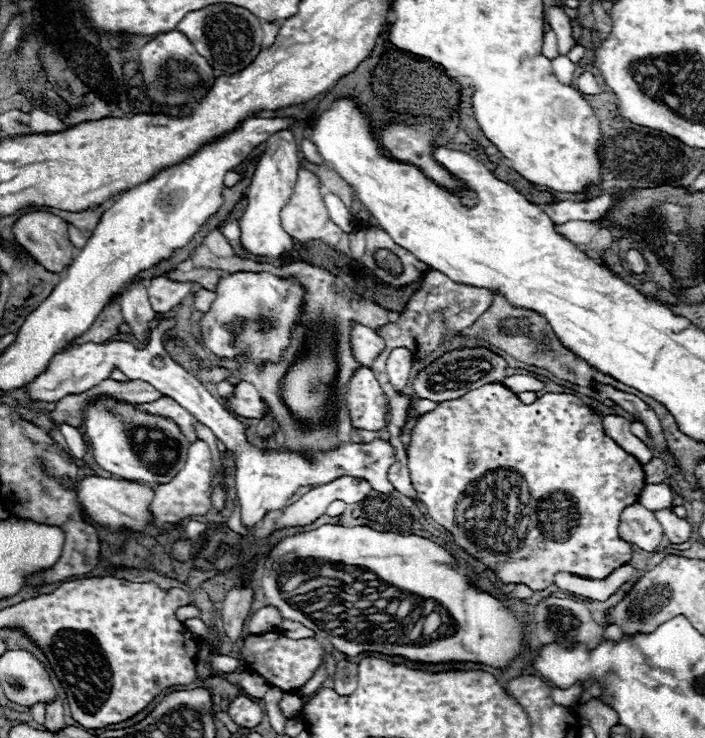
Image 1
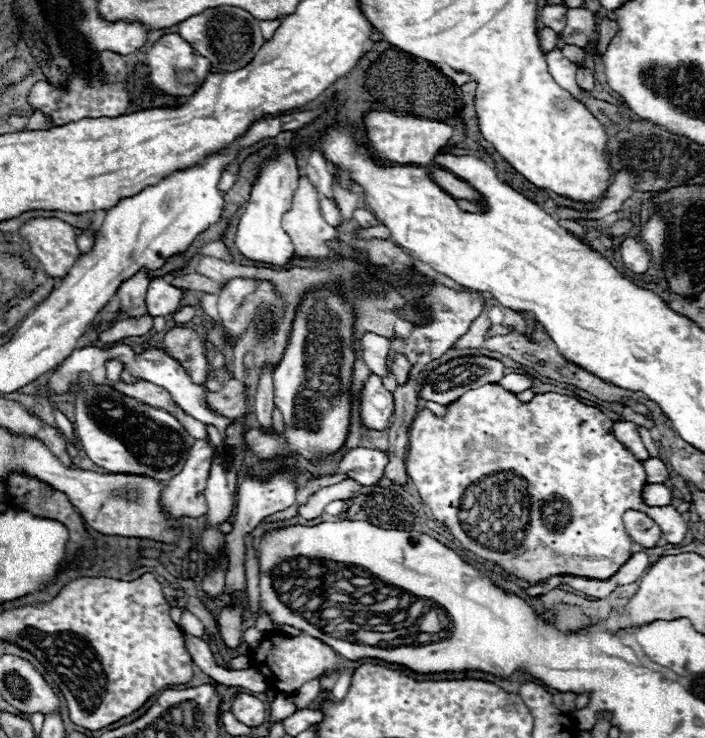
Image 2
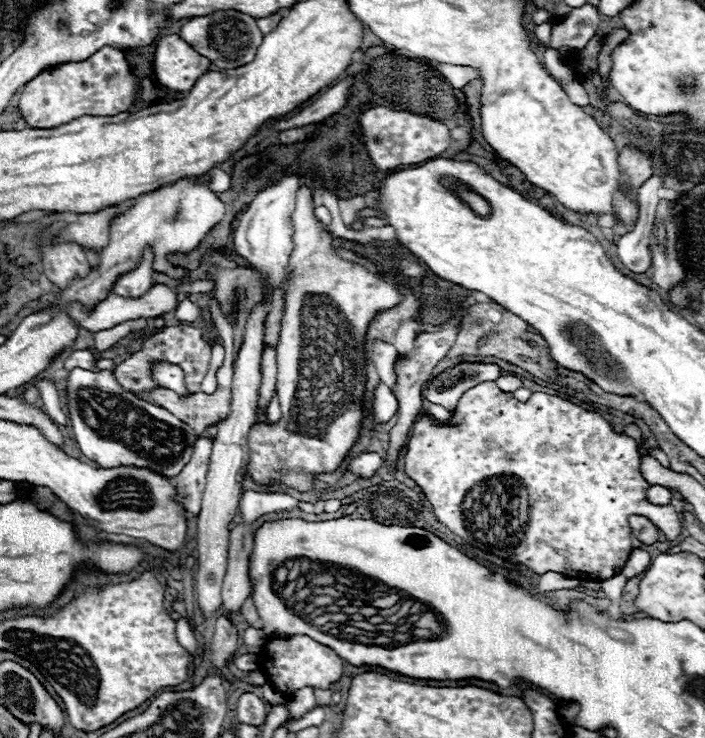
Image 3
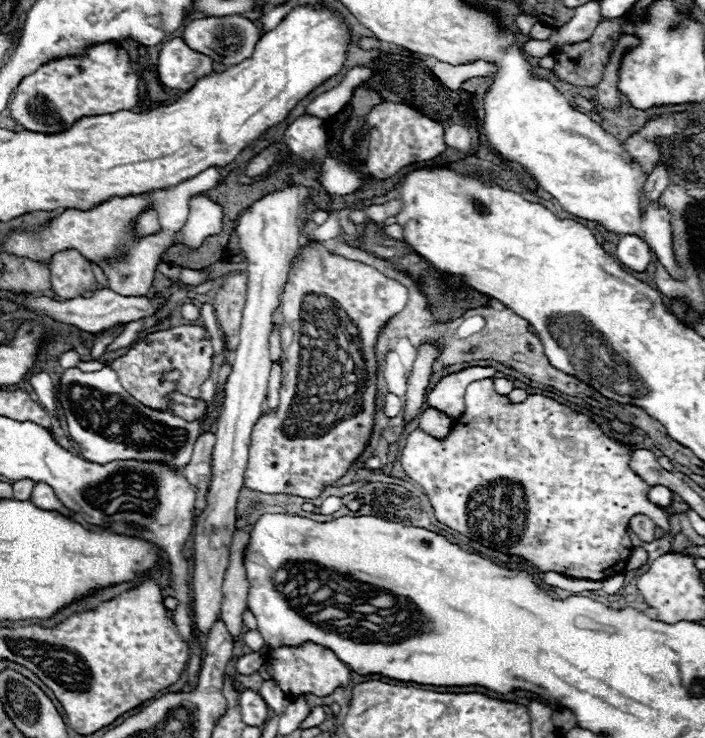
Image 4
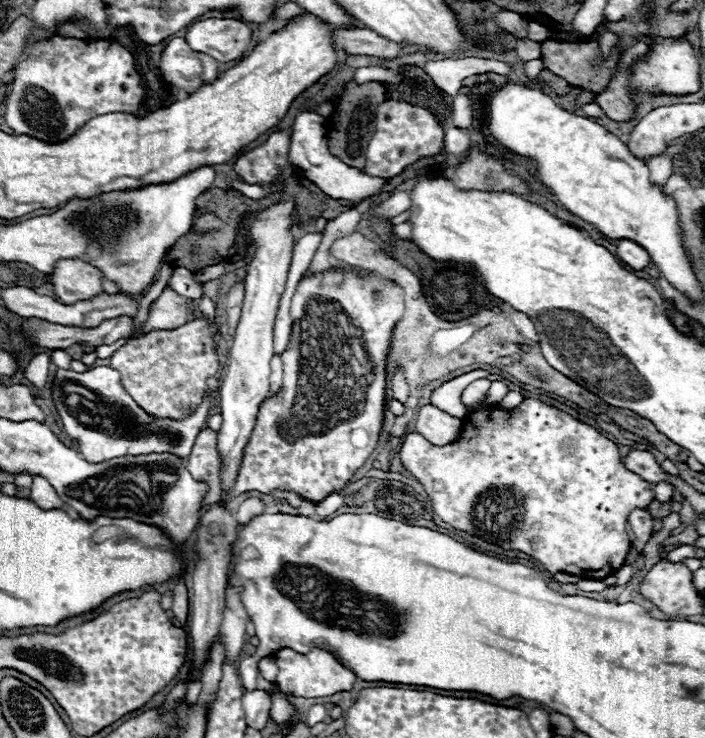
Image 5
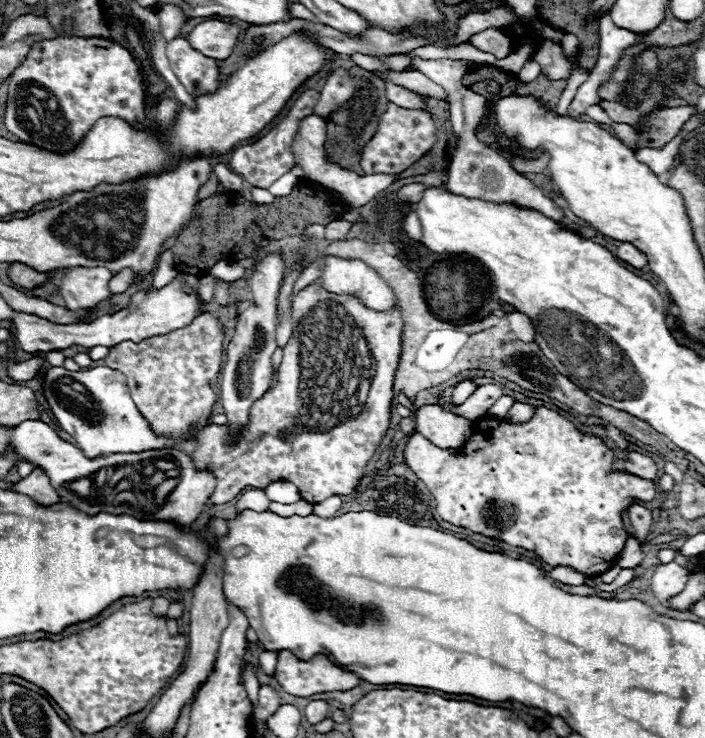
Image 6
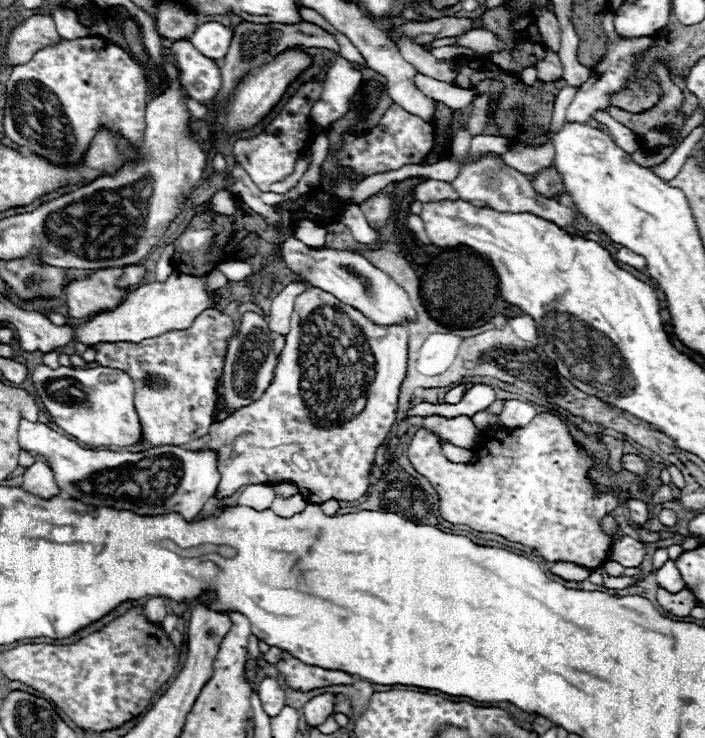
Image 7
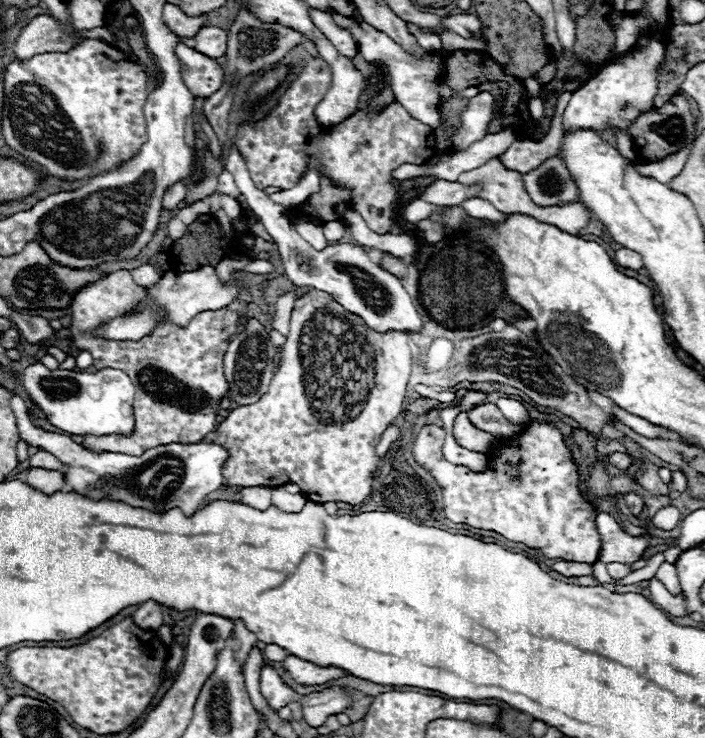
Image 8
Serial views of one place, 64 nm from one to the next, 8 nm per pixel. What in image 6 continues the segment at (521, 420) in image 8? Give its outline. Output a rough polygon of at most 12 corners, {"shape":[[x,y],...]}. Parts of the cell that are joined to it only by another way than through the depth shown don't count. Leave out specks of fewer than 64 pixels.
{"shape":[[516,402],[506,414],[506,420],[530,420],[534,408]]}

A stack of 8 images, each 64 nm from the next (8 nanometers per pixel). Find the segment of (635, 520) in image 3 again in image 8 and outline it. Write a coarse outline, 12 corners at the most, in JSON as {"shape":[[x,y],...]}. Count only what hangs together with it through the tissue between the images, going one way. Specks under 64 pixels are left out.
{"shape":[[626,492],[626,506],[640,516],[644,500],[640,494]]}

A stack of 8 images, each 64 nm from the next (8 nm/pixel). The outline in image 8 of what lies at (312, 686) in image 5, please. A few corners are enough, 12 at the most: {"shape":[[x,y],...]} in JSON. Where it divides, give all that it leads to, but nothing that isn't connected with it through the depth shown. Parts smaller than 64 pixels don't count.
{"shape":[[288,656],[282,668],[304,686],[326,684],[346,674]]}

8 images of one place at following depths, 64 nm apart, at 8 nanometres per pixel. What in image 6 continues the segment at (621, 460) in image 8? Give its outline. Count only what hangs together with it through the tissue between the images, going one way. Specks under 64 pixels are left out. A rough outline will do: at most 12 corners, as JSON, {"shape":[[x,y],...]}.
{"shape":[[630,452],[624,470],[646,480],[658,478],[656,462],[648,454]]}

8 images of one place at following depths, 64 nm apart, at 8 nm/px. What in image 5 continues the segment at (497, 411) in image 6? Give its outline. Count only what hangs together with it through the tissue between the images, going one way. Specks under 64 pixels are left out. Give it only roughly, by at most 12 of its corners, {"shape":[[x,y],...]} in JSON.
{"shape":[[510,391],[498,406],[509,410],[523,401],[520,391]]}

